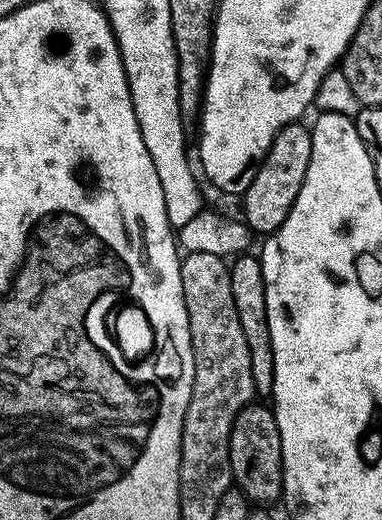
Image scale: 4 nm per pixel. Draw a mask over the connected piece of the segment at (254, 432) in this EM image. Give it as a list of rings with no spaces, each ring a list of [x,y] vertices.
[[[268,405],[245,406],[235,418],[229,437],[229,459],[236,489],[240,490],[250,503],[269,504],[282,497],[281,488],[281,441],[279,424]]]

